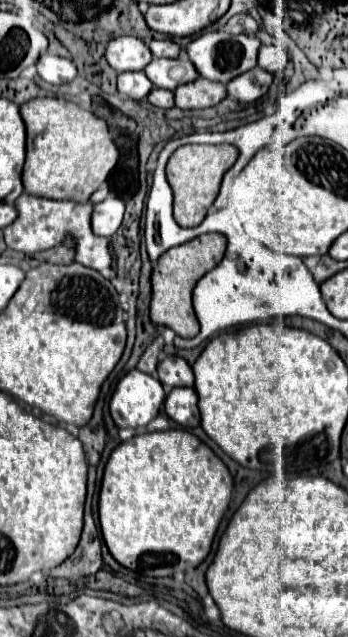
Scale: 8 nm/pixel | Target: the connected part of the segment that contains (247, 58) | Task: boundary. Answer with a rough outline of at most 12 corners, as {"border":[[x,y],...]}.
{"border":[[204,32],[186,46],[202,78],[228,84],[256,66],[246,34]]}

